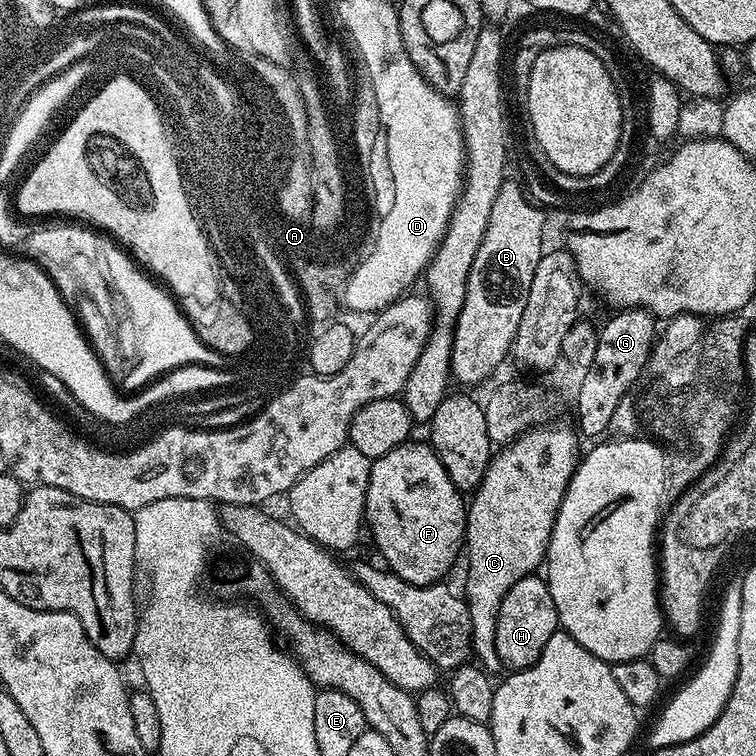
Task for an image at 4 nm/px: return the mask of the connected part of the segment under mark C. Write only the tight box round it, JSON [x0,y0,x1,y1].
[462,422,578,674]

